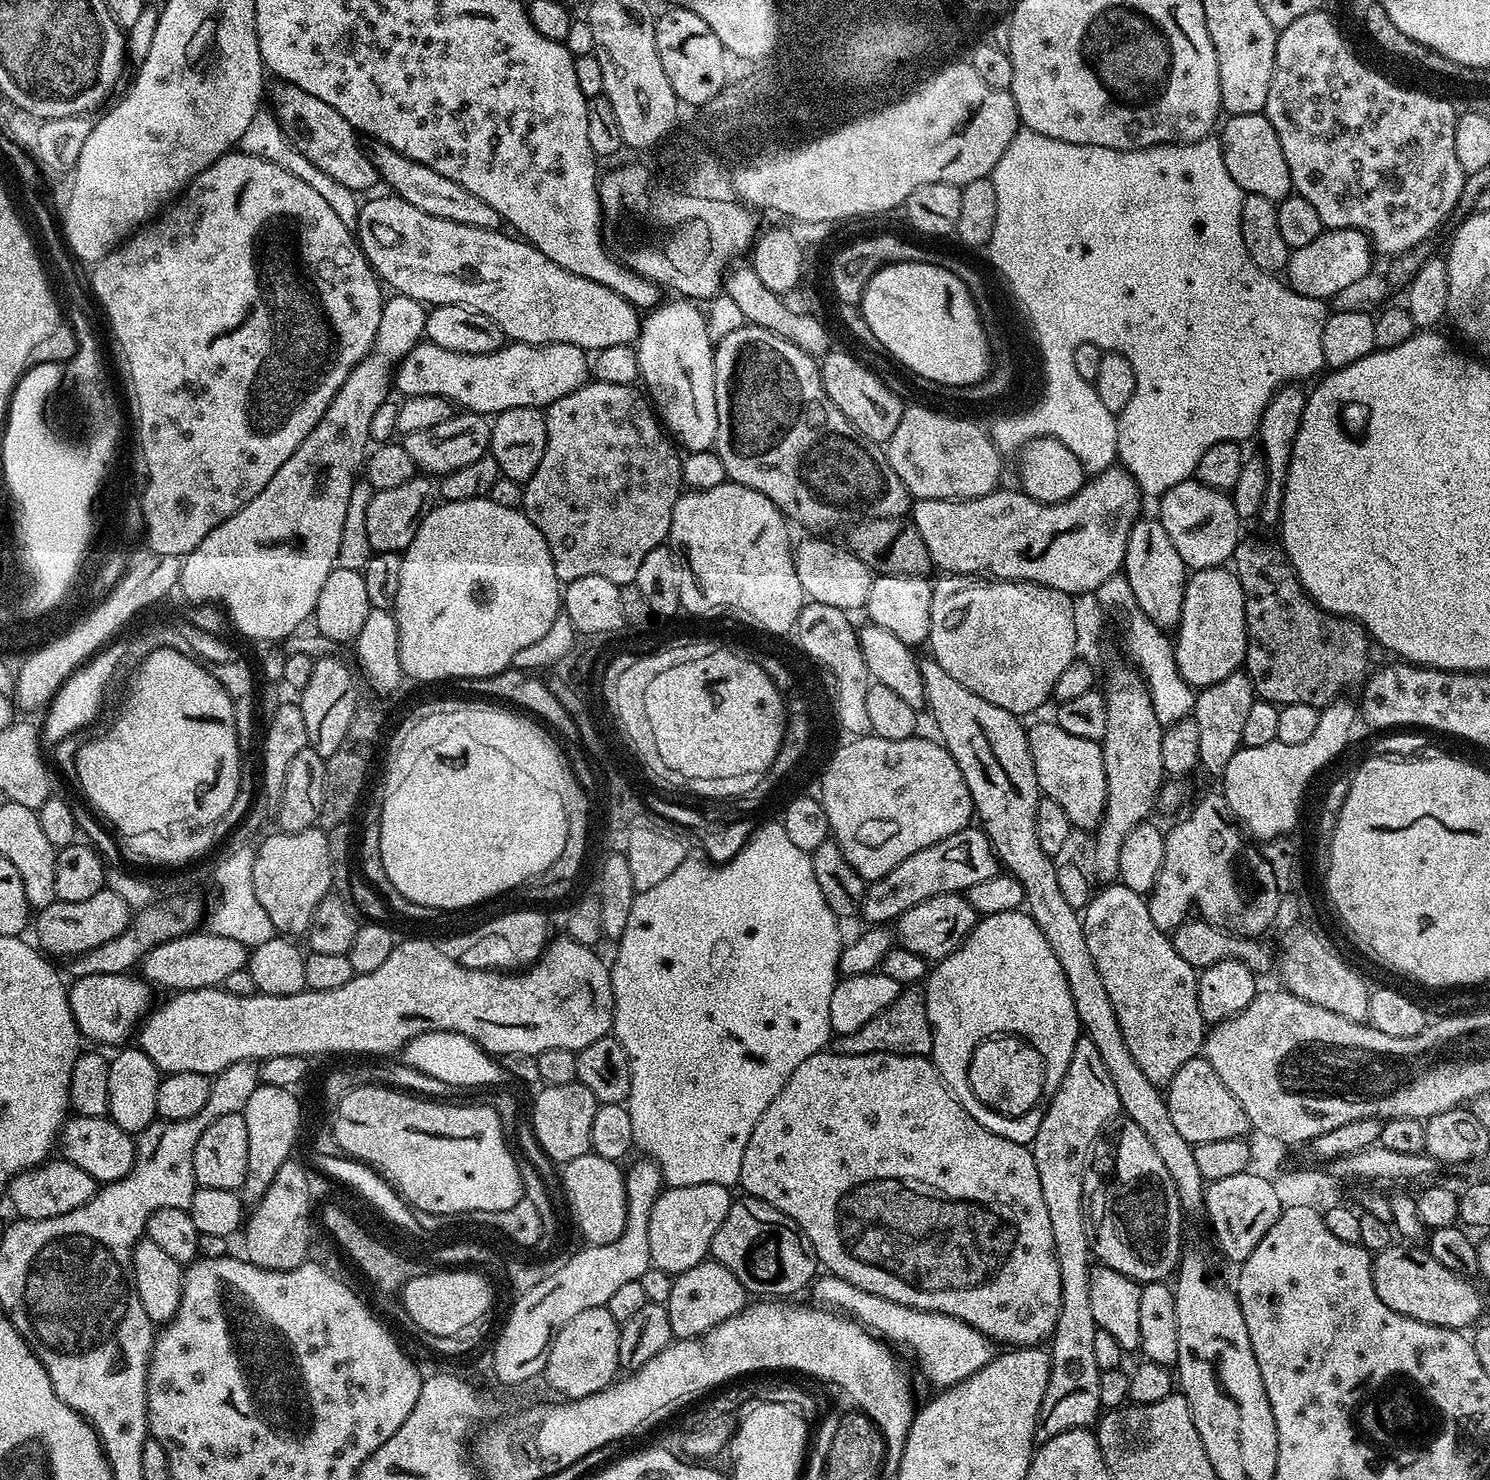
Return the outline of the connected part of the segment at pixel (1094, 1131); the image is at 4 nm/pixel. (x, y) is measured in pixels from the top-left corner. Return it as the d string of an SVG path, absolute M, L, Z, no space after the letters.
M1083 1034L1074 1046L1074 1054L1070 1054L1070 1066L1066 1066L1066 1074L1062 1074L1062 1082L1058 1090L1050 1094L1052 1100L1044 1108L1044 1117L1038 1126L1038 1134L1032 1139L1031 1149L1034 1166L1038 1166L1038 1179L1042 1182L1042 1195L1046 1201L1046 1211L1050 1217L1050 1230L1054 1233L1054 1250L1058 1258L1058 1268L1062 1274L1062 1310L1058 1316L1056 1329L1050 1337L1050 1378L1046 1382L1046 1394L1042 1394L1042 1406L1038 1410L1036 1423L1037 1441L1043 1442L1058 1434L1066 1434L1066 1430L1088 1428L1097 1423L1102 1409L1098 1398L1098 1382L1100 1367L1094 1358L1094 1334L1097 1332L1094 1314L1090 1307L1090 1274L1094 1267L1092 1255L1092 1238L1088 1227L1086 1205L1084 1203L1084 1175L1092 1159L1092 1150L1096 1147L1105 1128L1121 1115L1122 1109L1118 1102L1118 1090L1114 1090L1114 1081L1098 1054L1098 1049L1090 1038Z

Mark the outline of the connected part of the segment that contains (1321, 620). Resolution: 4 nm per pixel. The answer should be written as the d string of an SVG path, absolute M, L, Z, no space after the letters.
M1244 538L1232 555L1231 563L1240 580L1246 606L1248 645L1242 668L1252 681L1253 690L1259 699L1268 700L1277 706L1305 704L1319 710L1337 699L1347 684L1359 685L1365 679L1369 671L1370 637L1357 620L1346 620L1342 616L1331 616L1322 611L1304 592L1283 547L1273 544L1259 544L1256 540Z

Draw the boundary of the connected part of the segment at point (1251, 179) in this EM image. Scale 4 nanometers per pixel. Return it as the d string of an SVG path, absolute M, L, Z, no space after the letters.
M1264 113L1228 116L1223 124L1219 129L1218 139L1222 146L1226 170L1230 174L1230 178L1234 178L1234 182L1238 182L1240 189L1246 194L1262 194L1262 198L1270 198L1277 202L1293 195L1290 166L1286 166L1282 146L1278 143L1278 134L1274 130L1274 126L1270 126Z

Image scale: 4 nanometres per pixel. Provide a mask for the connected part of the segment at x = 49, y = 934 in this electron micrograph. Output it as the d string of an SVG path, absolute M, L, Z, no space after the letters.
M107 890L94 894L94 898L86 898L86 902L57 900L39 909L34 916L39 947L52 958L81 956L83 952L94 950L94 946L102 946L102 942L110 942L110 938L118 938L118 934L128 929L129 923L128 904L122 902L118 894Z

